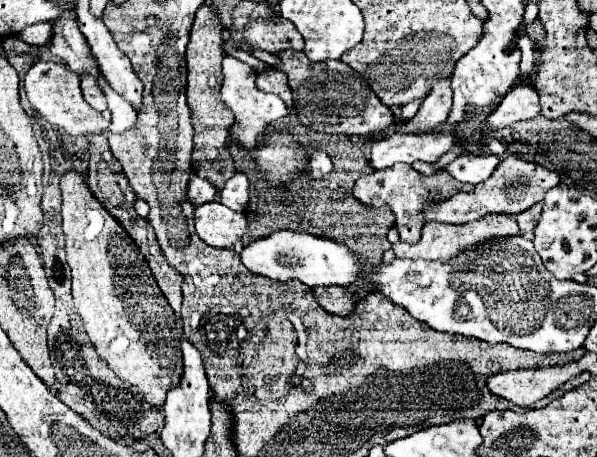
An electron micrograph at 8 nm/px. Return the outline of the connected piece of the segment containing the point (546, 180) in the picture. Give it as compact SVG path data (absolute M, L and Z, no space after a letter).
M508 156L496 166L492 176L486 182L478 184L472 192L458 192L444 202L428 204L424 210L424 218L426 218L426 222L438 220L438 222L446 222L446 224L466 224L466 222L480 220L488 214L514 216L514 214L520 214L520 212L528 210L530 206L542 202L544 194L558 184L560 184L560 176L556 172L546 170L534 162L526 162L516 156Z

